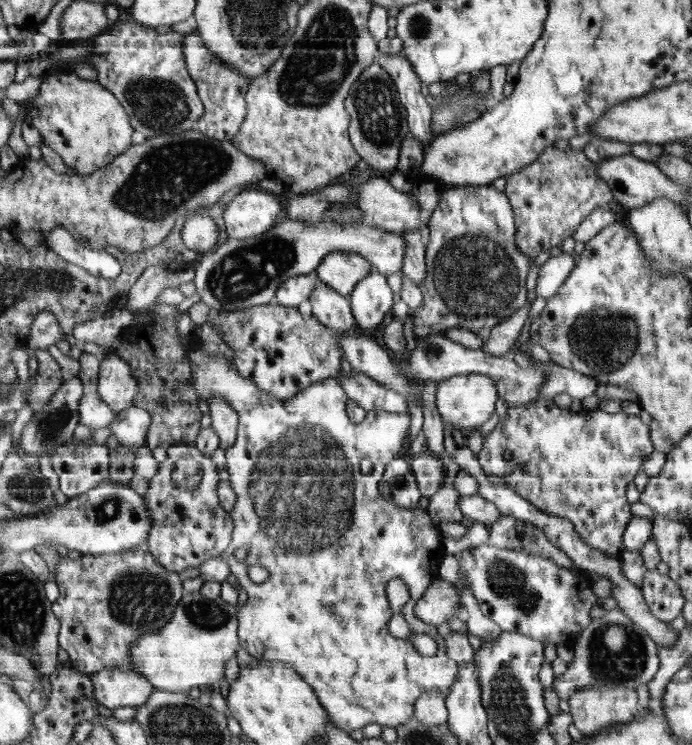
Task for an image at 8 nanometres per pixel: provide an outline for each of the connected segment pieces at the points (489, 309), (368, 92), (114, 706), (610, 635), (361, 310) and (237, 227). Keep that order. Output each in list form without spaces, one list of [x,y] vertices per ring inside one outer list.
[[[493,184],[439,192],[439,206],[433,210],[427,226],[425,278],[423,282],[417,282],[423,300],[409,316],[415,344],[419,344],[423,336],[445,336],[453,328],[467,330],[485,342],[491,336],[491,330],[511,320],[519,308],[531,308],[527,302],[527,278],[535,272],[535,260],[529,260],[519,252],[519,246],[515,246],[515,230],[515,210],[511,210],[511,200],[505,192],[495,190]]]
[[[375,62],[353,84],[351,94],[347,98],[347,110],[351,114],[351,140],[359,150],[359,154],[379,174],[393,172],[399,162],[401,142],[409,134],[409,126],[407,126],[407,110],[399,100],[391,74],[381,64]]]
[[[105,670],[93,674],[93,684],[97,688],[97,702],[113,712],[127,706],[141,708],[149,704],[149,698],[155,694],[155,686],[147,682],[145,676],[125,670]]]
[[[617,608],[609,610],[601,618],[595,618],[573,642],[573,658],[567,664],[565,674],[555,676],[551,690],[559,700],[569,700],[569,696],[581,688],[605,686],[605,684],[623,684],[625,688],[637,688],[637,684],[649,684],[649,680],[659,670],[659,648],[649,638],[649,634]]]
[[[373,268],[373,272],[355,286],[351,294],[353,316],[357,320],[357,332],[375,330],[383,326],[385,316],[395,308],[395,288],[387,284],[387,276]]]
[[[249,188],[225,206],[225,228],[229,240],[263,236],[277,226],[283,206],[277,196],[259,188]]]

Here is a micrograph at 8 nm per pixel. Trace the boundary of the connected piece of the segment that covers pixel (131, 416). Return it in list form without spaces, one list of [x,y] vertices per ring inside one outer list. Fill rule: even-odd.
[[[133,406],[117,414],[117,420],[111,424],[111,434],[119,440],[121,446],[143,448],[149,440],[151,426],[153,414],[149,410]]]

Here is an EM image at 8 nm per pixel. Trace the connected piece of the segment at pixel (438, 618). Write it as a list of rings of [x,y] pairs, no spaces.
[[[433,582],[427,592],[423,594],[423,598],[415,604],[415,618],[419,618],[425,624],[431,626],[439,626],[443,624],[447,618],[455,616],[459,610],[459,598],[457,598],[457,584],[451,582]]]

